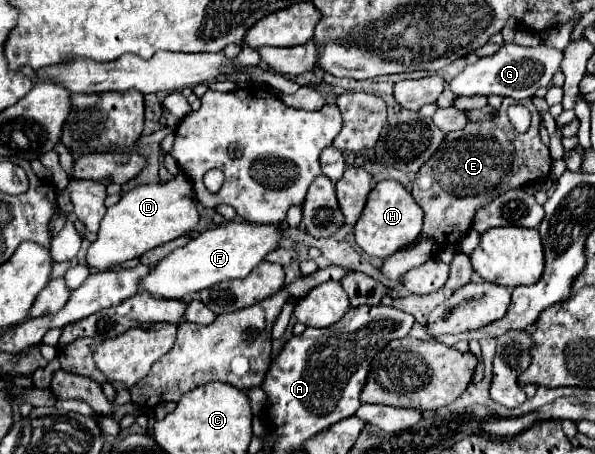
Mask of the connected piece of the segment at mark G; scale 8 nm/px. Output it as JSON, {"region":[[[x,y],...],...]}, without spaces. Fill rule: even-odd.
{"region":[[[510,17],[502,30],[502,35],[504,36],[504,29],[506,29],[507,44],[497,50],[493,56],[485,56],[485,58],[479,58],[475,64],[467,64],[467,68],[453,78],[453,82],[449,84],[449,90],[453,90],[457,96],[473,96],[473,94],[483,94],[483,96],[489,96],[489,94],[497,94],[497,96],[511,96],[513,100],[523,100],[523,98],[531,98],[541,86],[549,86],[553,74],[559,70],[559,64],[563,60],[563,52],[555,46],[549,46],[549,44],[537,44],[533,48],[525,48],[525,46],[517,46],[512,42],[512,27],[516,26],[516,21],[513,17]]]}

